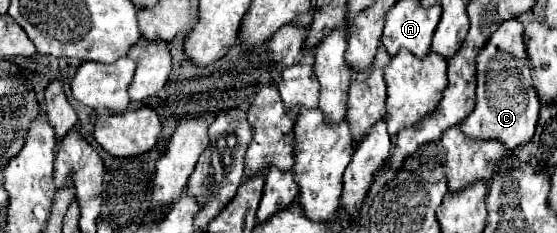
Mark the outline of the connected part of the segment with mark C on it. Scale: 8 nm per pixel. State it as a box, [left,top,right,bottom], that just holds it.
[459,20,541,150]

